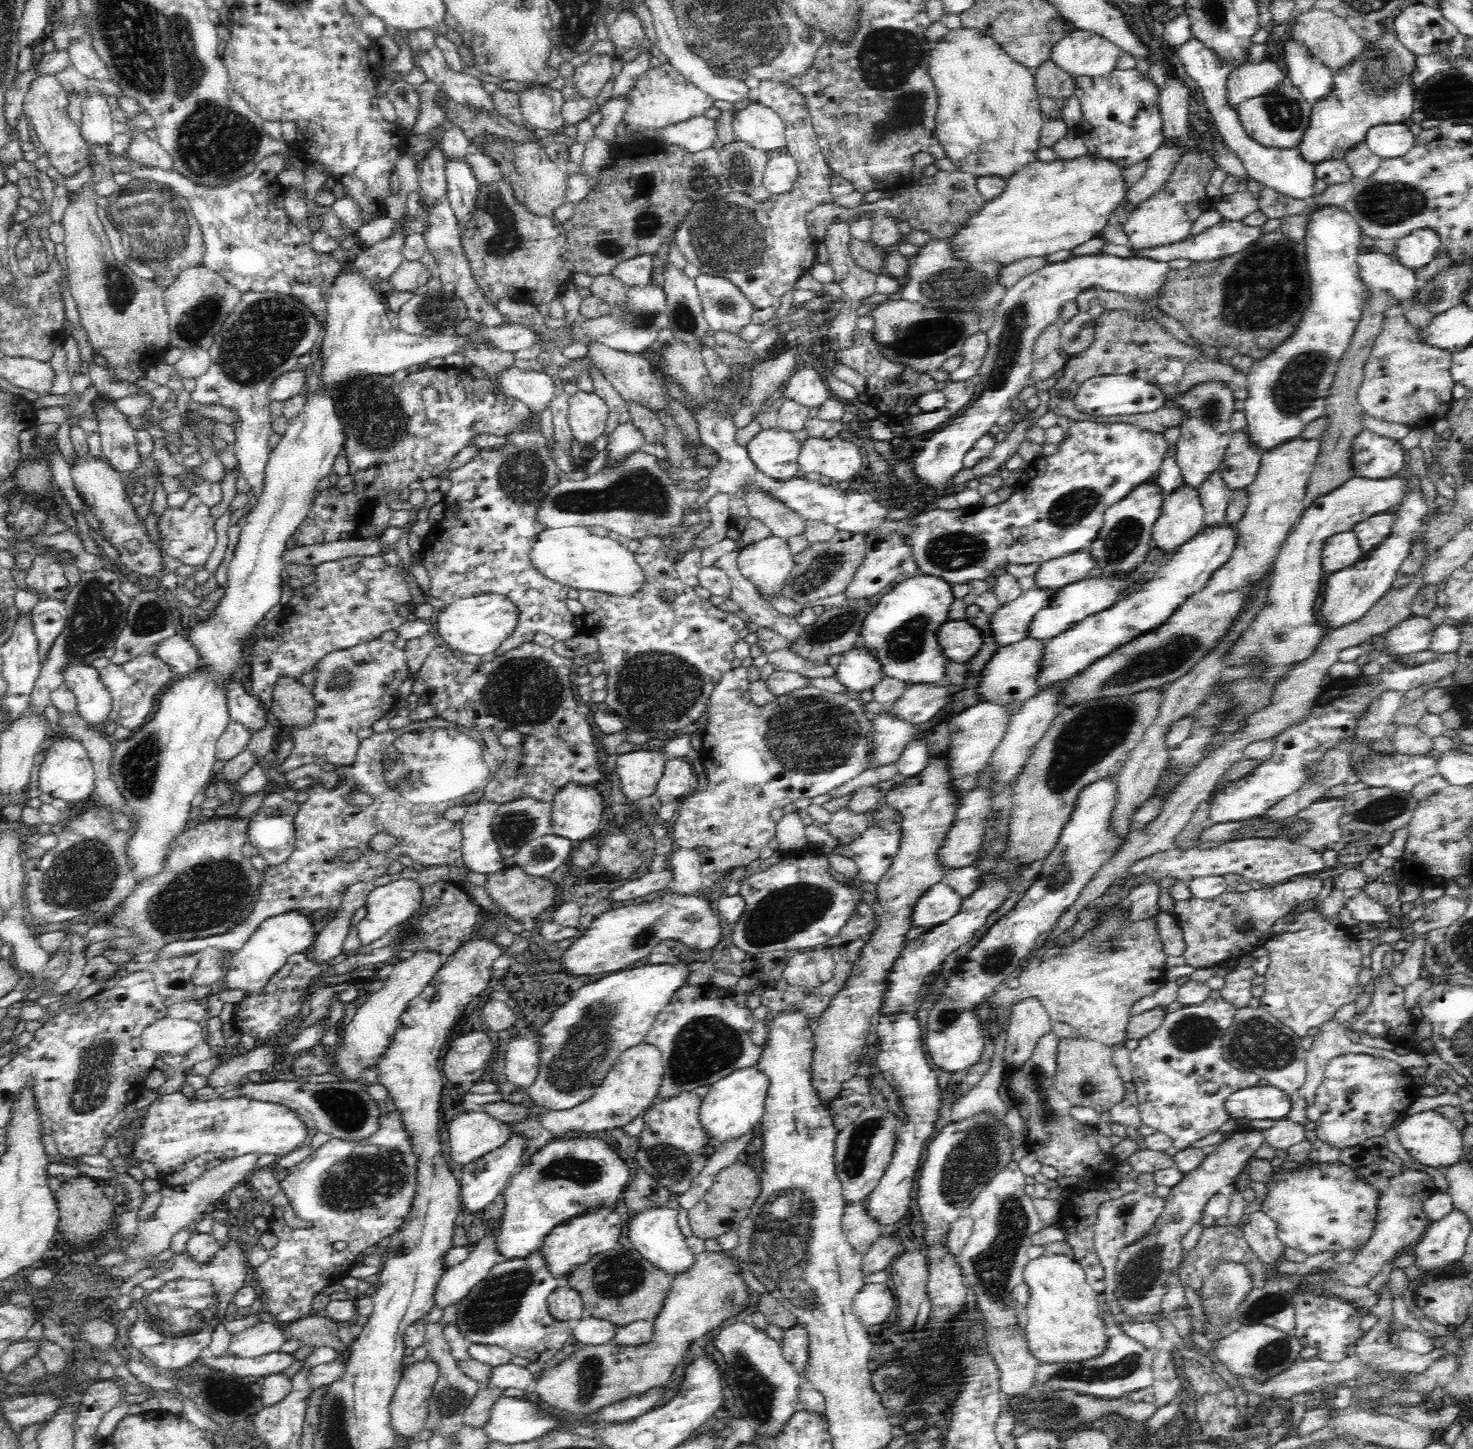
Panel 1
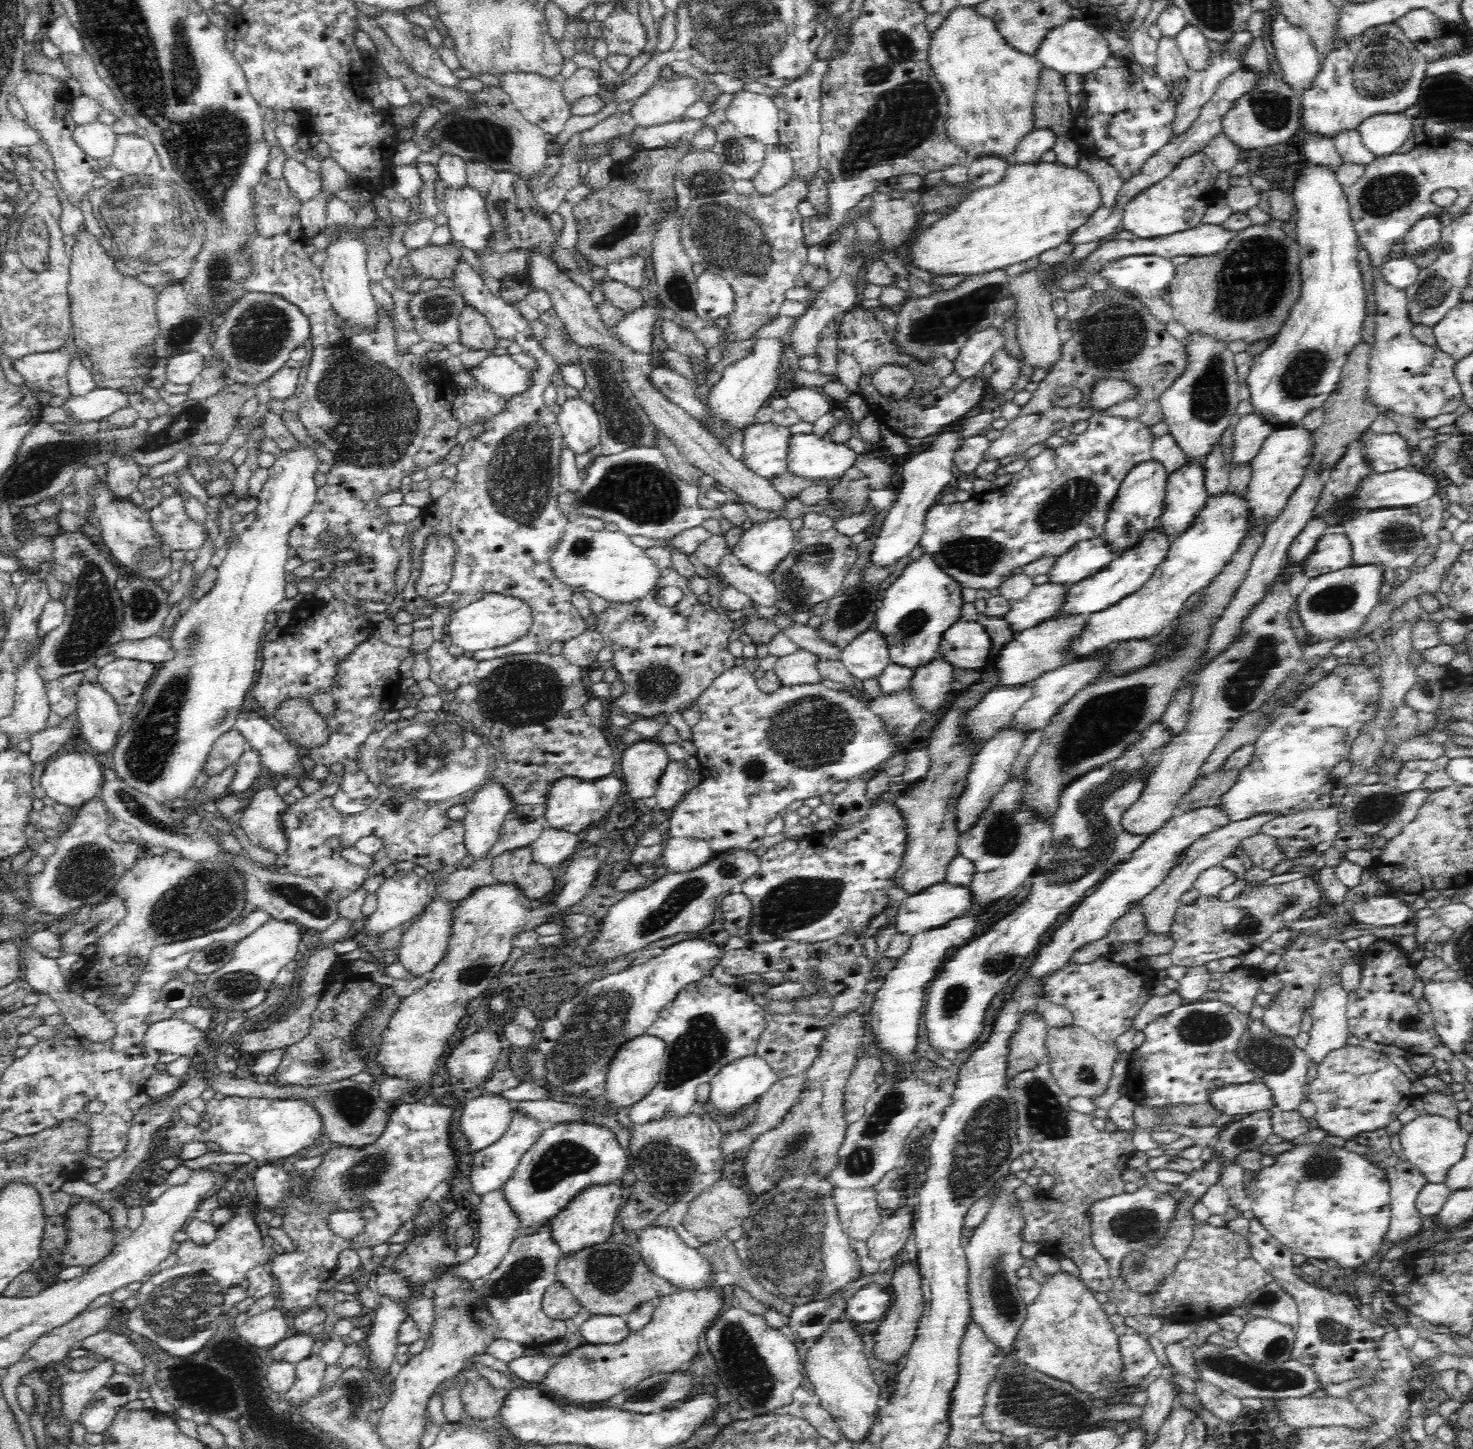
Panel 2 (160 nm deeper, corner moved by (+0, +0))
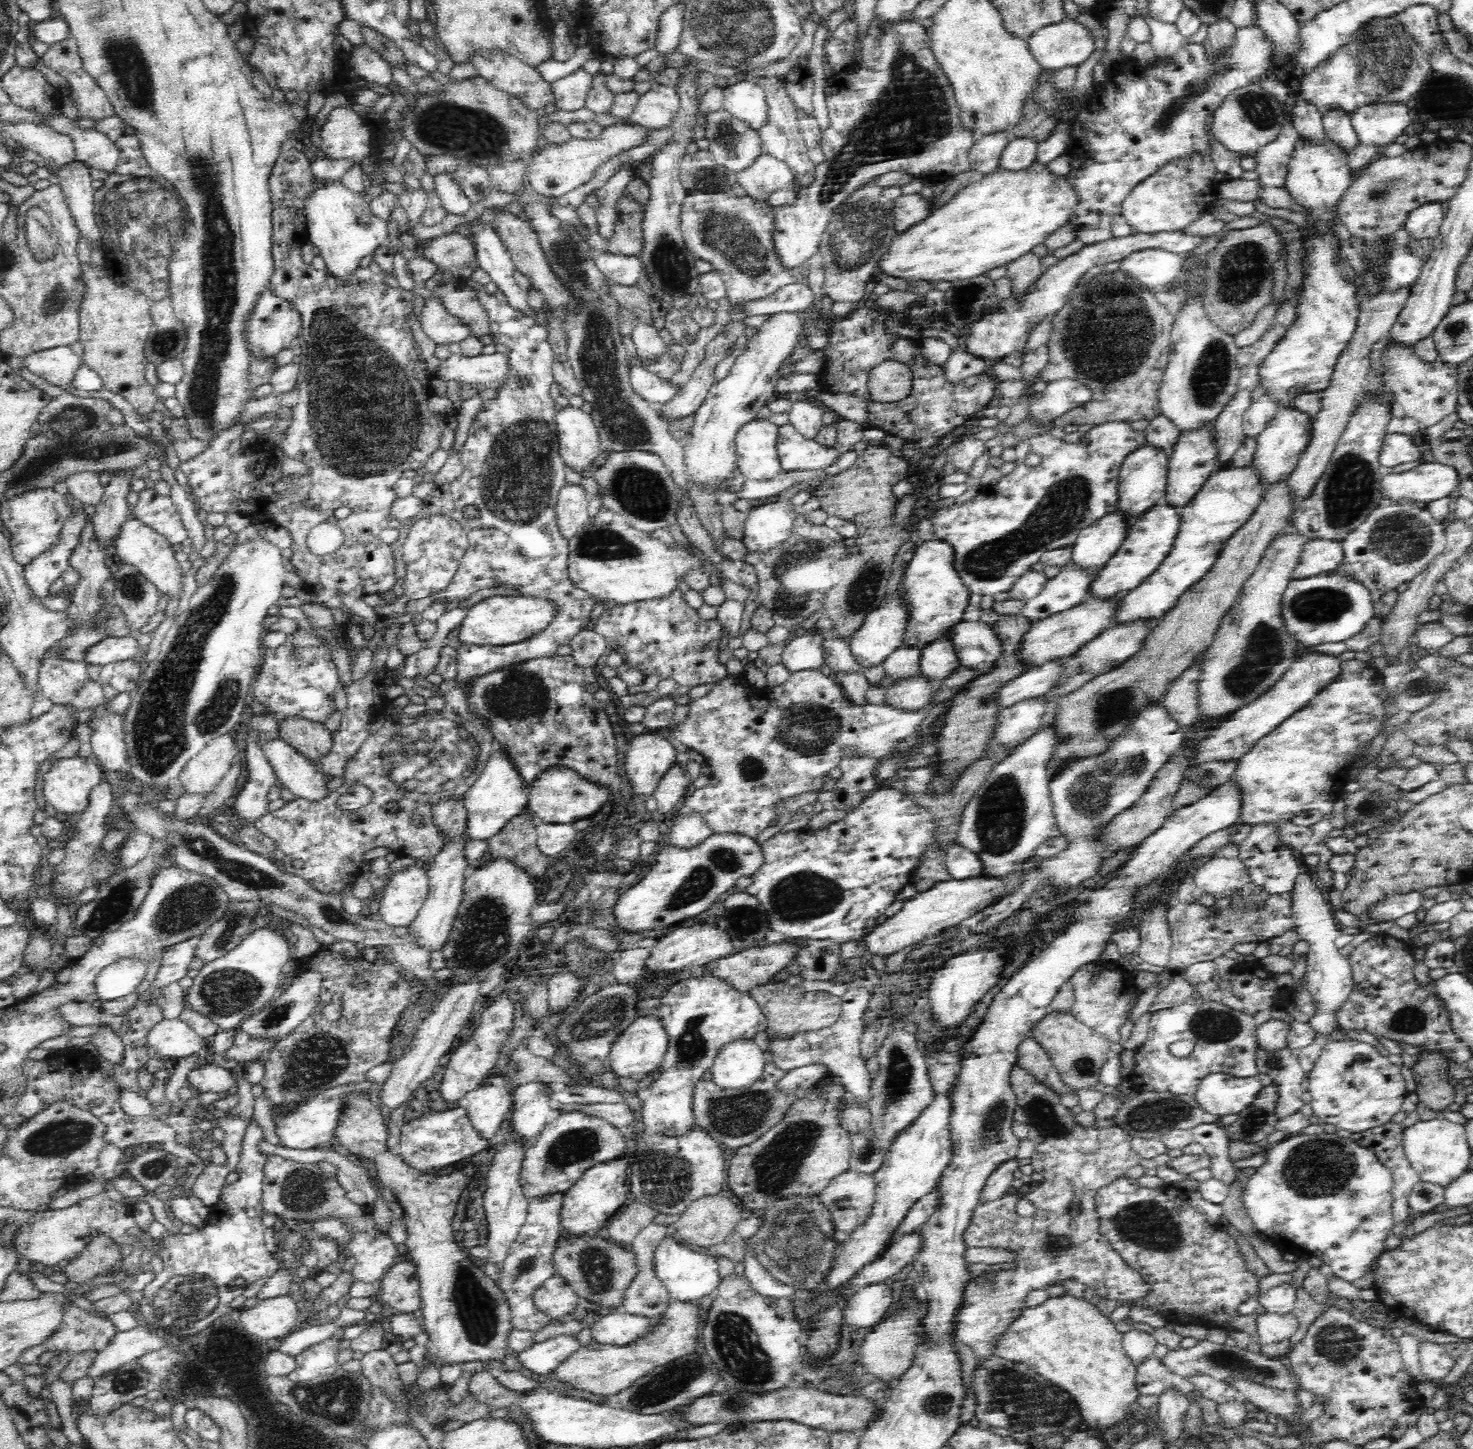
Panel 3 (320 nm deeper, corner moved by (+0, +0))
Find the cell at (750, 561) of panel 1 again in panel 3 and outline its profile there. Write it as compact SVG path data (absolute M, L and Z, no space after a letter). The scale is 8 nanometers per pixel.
M780 499L770 503L755 503L749 511L741 536L747 554L766 554L768 550L784 544L792 536L797 517L790 500Z

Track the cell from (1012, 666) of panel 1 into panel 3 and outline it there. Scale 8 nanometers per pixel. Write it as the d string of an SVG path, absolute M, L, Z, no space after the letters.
M1120 597L1110 601L1096 601L1096 599L1086 598L1079 606L1071 610L1050 615L1048 618L1044 618L1045 620L1032 623L1028 632L1022 636L1018 650L1015 651L1023 670L1040 668L1048 662L1056 662L1056 660L1063 660L1076 654L1082 646L1095 640L1104 630L1112 626L1111 618L1114 616L1118 602L1120 602Z

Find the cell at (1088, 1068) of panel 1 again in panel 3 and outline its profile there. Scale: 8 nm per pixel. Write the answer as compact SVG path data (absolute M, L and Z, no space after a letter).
M1071 1012L1047 1013L1029 1034L1048 1054L1060 1081L1074 1092L1094 1088L1096 1084L1100 1084L1102 1065L1106 1064L1109 1054L1115 1052L1115 1046L1108 1039L1081 1024Z

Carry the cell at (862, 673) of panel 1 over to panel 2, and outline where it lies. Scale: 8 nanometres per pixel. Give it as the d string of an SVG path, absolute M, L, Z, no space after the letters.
M871 628L842 649L838 659L852 678L860 682L876 680L889 664L888 647Z

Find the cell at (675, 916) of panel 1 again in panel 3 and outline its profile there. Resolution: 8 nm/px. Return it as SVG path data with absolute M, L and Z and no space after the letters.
M712 834L693 850L664 846L645 867L643 875L622 893L614 905L615 929L634 936L650 930L675 927L706 912L720 894L730 890L736 880L752 876L762 864L764 854L754 838L739 834Z

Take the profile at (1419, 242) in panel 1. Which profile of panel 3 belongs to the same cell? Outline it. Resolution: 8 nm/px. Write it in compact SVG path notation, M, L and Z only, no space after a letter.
M1432 202L1416 208L1408 216L1405 228L1410 240L1431 240L1440 234L1440 226L1445 218L1442 204Z

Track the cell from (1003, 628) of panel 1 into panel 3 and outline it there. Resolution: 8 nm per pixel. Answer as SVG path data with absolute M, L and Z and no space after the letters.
M1070 564L1064 566L1056 577L1048 579L1035 598L1025 602L1019 616L1034 623L1079 606L1088 596L1094 573Z

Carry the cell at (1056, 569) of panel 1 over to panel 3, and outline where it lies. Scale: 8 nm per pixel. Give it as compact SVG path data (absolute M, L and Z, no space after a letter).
M1112 509L1102 520L1079 532L1071 546L1070 567L1080 567L1082 571L1103 570L1120 548L1128 532L1128 521Z

